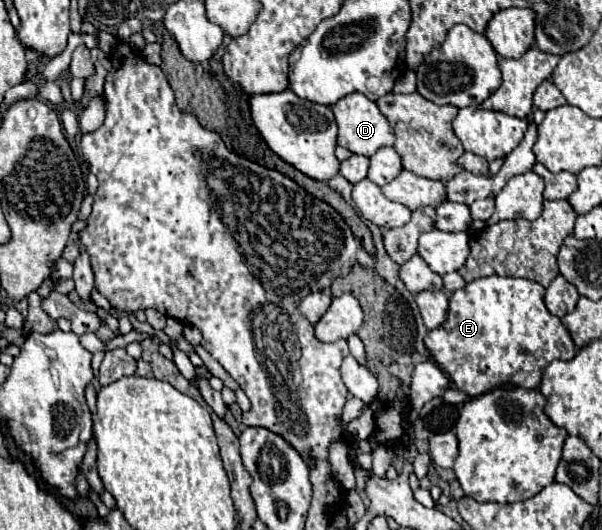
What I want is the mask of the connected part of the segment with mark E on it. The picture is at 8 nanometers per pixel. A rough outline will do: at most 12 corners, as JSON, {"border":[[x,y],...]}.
{"border":[[487,276],[425,346],[469,398],[575,356],[545,288]]}

